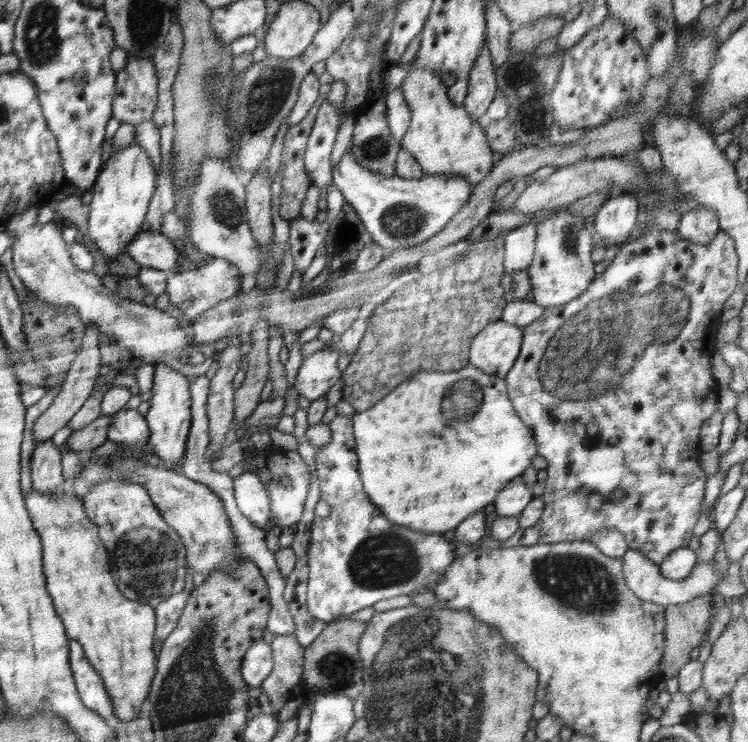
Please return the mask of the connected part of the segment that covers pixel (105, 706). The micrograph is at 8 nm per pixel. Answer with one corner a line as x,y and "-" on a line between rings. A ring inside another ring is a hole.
69,639
70,668
78,694
84,706
99,714
103,720
114,722
112,700
106,692
103,680
96,669
88,662
81,643

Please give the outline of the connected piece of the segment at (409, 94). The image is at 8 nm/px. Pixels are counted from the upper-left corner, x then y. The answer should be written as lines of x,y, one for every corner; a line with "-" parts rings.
412,68
400,88
412,111
410,126
400,142
401,148
410,152
427,174
462,176
472,187
480,184
492,170
494,154
487,143
484,127
466,112
464,106
456,106
448,98
441,75
430,68

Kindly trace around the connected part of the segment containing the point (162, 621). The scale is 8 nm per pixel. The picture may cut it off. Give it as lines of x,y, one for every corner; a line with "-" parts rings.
185,588
182,591
169,596
164,602
154,607
156,615
156,632
154,632
154,640
165,640
177,625
182,609
190,598
191,592

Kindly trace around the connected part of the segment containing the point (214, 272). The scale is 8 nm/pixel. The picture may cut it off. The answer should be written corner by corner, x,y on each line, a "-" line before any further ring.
213,256
206,266
202,266
197,270
169,275
167,294
170,297
171,309
178,308
184,318
193,321
198,314
204,313
220,302
235,296
240,283
242,283
242,279
239,278
237,267
225,259

